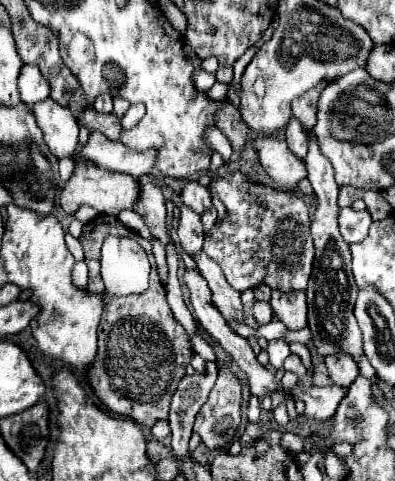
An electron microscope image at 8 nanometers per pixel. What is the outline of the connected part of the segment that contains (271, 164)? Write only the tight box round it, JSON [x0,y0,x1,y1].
[250,137,306,191]

